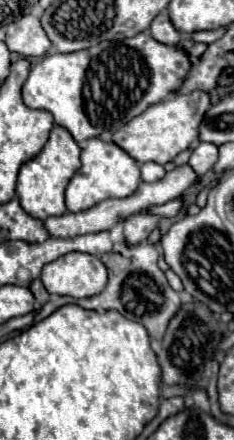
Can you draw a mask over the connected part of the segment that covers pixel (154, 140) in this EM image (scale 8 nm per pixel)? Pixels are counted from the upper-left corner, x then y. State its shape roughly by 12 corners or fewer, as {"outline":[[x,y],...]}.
{"outline":[[201,90],[149,106],[111,136],[139,164],[197,140]]}

